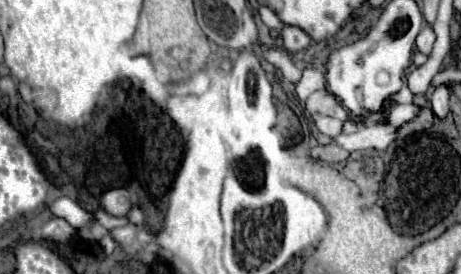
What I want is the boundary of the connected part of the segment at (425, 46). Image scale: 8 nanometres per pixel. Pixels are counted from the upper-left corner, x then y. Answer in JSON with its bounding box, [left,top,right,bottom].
[416,27,434,55]

